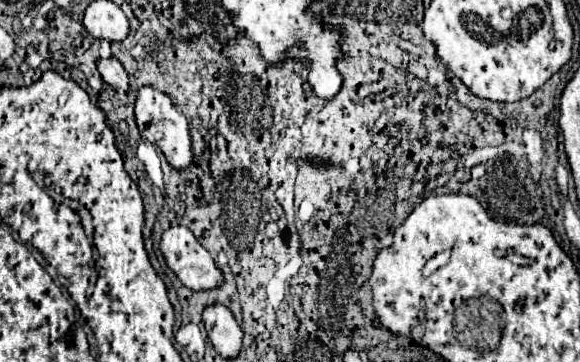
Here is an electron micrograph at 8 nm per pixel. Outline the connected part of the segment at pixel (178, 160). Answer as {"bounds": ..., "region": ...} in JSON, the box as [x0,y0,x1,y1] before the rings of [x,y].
{"bounds":[134,86,192,170],"region":[[[142,86],[138,90],[136,96],[136,104],[134,104],[134,114],[136,114],[136,126],[140,130],[140,134],[150,140],[154,146],[158,146],[162,150],[162,154],[166,156],[166,160],[182,170],[192,162],[192,150],[190,150],[190,132],[188,132],[188,120],[184,118],[184,114],[174,106],[174,102],[160,90],[154,90],[150,86]]]}

